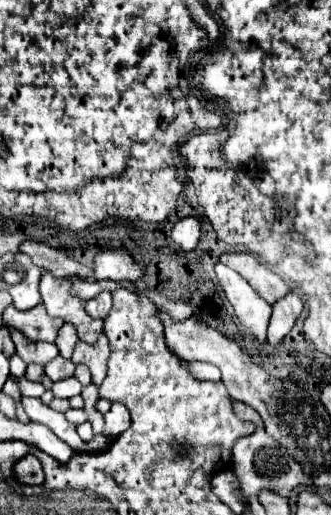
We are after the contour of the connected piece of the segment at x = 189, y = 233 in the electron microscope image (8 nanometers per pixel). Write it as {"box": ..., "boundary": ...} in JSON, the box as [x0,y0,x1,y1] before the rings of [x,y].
{"box":[172,218,200,252],"boundary":[[[182,218],[172,228],[172,240],[186,252],[196,248],[198,236],[200,236],[200,222],[196,218]]]}

